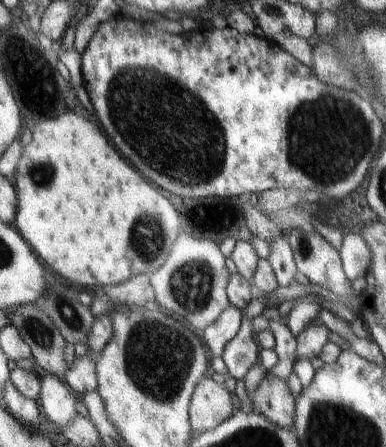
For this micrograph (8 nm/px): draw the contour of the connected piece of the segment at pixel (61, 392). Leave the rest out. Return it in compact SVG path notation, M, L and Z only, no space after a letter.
M44 375L40 378L39 401L44 415L59 428L66 427L72 423L72 419L78 413L76 411L76 397L66 382L60 381L54 375Z

